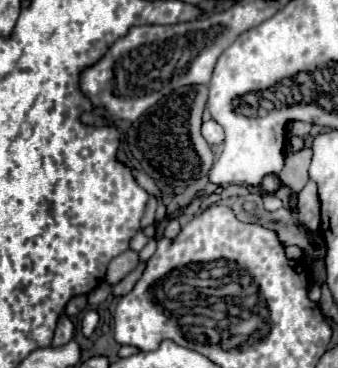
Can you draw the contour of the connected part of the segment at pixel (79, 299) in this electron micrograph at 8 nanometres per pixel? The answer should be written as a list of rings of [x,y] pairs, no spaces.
[[[87,295],[75,296],[66,305],[65,314],[68,317],[79,316],[86,308],[87,303]]]

